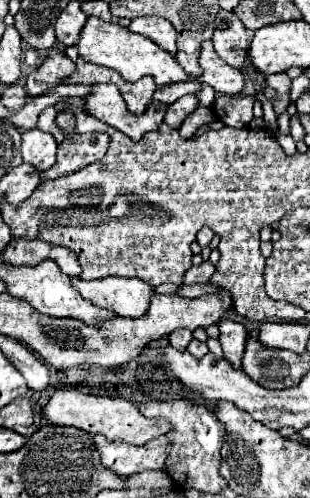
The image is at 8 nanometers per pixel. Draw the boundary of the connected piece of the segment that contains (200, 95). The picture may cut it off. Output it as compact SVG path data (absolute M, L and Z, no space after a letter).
M202 84L202 88L196 92L196 98L200 100L200 104L212 106L212 102L214 102L214 98L216 98L216 90L210 88L208 84Z

